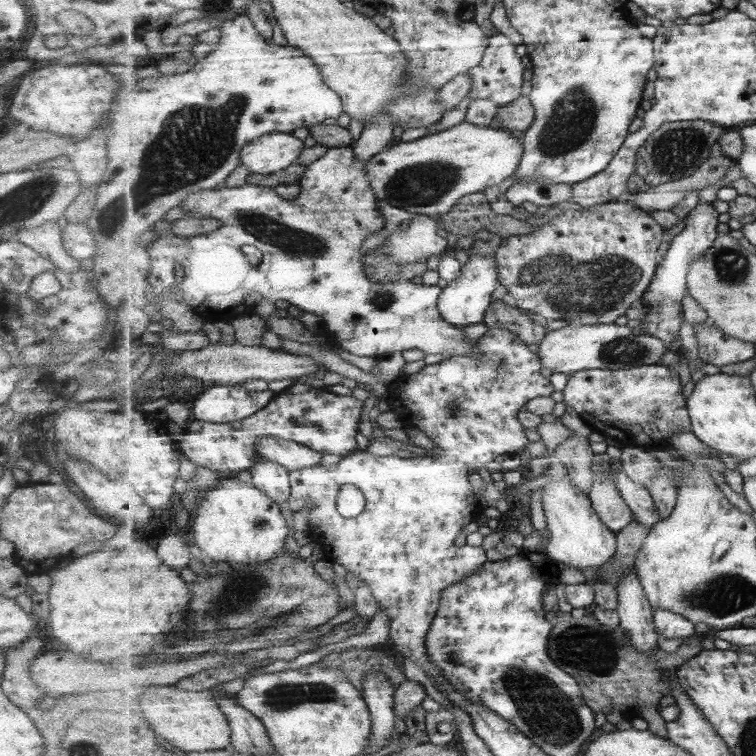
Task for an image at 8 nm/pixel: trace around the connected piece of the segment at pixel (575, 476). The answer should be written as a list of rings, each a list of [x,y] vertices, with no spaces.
[[[575,432],[555,449],[555,458],[566,467],[568,477],[587,496],[595,482],[592,469],[594,454],[589,446],[589,440]]]

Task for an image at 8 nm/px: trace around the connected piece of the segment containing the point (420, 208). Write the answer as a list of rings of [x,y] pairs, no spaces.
[[[459,123],[414,141],[396,141],[367,163],[373,190],[383,201],[438,219],[465,195],[487,190],[515,174],[523,158],[524,145],[505,128]]]

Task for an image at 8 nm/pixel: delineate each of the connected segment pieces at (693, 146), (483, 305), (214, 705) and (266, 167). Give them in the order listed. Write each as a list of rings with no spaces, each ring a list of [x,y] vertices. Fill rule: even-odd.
[[[671,121],[656,130],[638,150],[637,173],[651,186],[664,185],[683,177],[692,176],[713,156],[713,148],[726,127],[707,121]]]
[[[470,252],[469,261],[464,265],[461,276],[440,294],[438,306],[443,318],[460,329],[483,323],[493,302],[493,292],[499,283],[500,271],[496,265],[495,253],[492,256],[480,256]]]
[[[157,686],[147,690],[147,694],[141,698],[141,706],[155,734],[175,748],[188,753],[200,753],[232,747],[231,723],[211,689],[187,691],[170,686]]]
[[[271,133],[245,145],[241,162],[250,173],[273,174],[297,164],[303,150],[305,142],[293,133]]]

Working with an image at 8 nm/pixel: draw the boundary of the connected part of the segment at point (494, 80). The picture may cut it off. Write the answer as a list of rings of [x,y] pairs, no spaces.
[[[497,33],[490,37],[490,45],[485,51],[483,62],[468,72],[472,78],[472,90],[468,92],[468,96],[473,101],[491,99],[501,107],[511,104],[514,100],[522,97],[525,69],[522,57],[515,52],[513,40],[509,40],[505,34]]]

